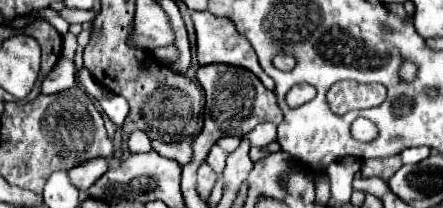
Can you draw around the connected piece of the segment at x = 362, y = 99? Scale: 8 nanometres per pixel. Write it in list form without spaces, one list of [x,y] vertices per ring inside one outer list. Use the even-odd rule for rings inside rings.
[[[336,82],[328,90],[328,106],[334,114],[346,114],[350,110],[364,110],[382,104],[386,88],[382,84],[360,82]]]

